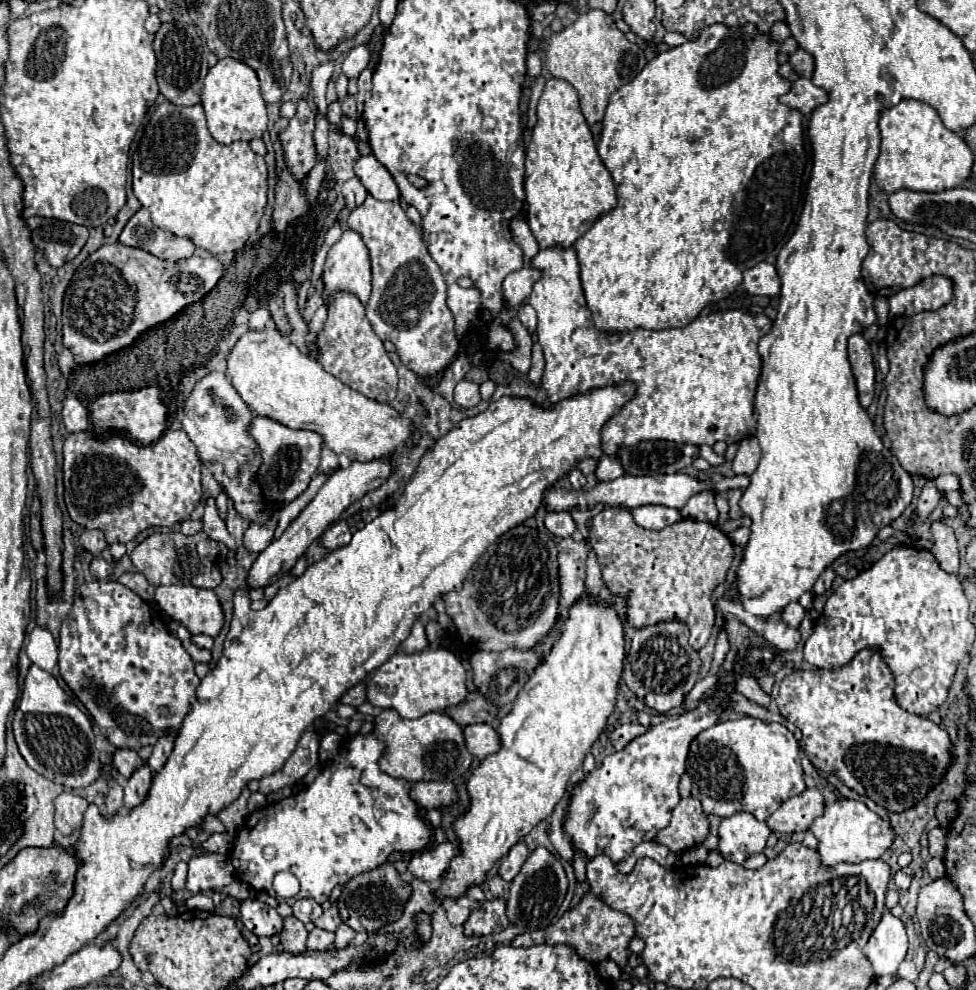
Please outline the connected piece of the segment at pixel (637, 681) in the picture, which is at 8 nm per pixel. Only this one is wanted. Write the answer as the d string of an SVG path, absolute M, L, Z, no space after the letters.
M660 622L646 626L636 630L632 638L622 678L626 686L636 694L636 698L658 714L666 714L668 710L682 706L686 694L694 688L700 676L702 660L698 652L688 644L688 638L690 630L684 622Z

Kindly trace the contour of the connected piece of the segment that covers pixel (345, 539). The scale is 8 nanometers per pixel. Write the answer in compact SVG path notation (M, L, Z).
M336 522L336 524L332 524L332 526L324 532L322 544L324 544L326 548L334 550L334 548L342 548L342 546L346 546L350 540L352 540L350 526L348 526L346 522Z

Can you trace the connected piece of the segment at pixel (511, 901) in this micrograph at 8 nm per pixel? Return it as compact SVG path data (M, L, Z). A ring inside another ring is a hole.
M540 846L528 856L520 874L512 880L512 888L506 898L508 920L522 930L546 928L556 918L556 912L558 912L566 892L568 892L568 878L566 878L564 866L552 852L548 852L544 846Z

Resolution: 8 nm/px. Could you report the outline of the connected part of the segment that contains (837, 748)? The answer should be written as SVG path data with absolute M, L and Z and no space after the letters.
M862 650L842 670L794 670L782 680L776 704L780 714L800 728L802 740L806 742L806 756L816 768L836 772L848 788L868 796L888 812L902 812L914 806L942 778L946 766L950 766L952 744L948 734L928 718L910 714L894 702L894 678L874 650Z

